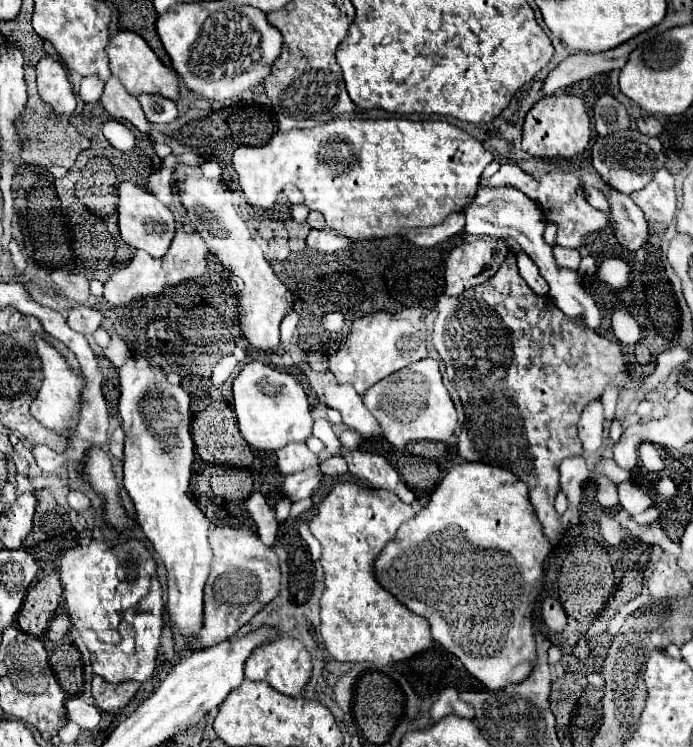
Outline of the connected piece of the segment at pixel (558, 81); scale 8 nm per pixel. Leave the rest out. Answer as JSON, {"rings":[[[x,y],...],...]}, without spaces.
{"rings":[[[634,40],[624,42],[612,50],[600,52],[600,54],[570,54],[564,62],[560,62],[544,80],[542,94],[550,96],[558,88],[572,86],[574,82],[586,80],[594,74],[620,70],[622,64],[626,64],[628,54],[634,50]]]}

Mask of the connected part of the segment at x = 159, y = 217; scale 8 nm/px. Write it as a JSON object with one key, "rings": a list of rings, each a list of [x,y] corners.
{"rings":[[[122,182],[118,188],[118,226],[122,240],[138,250],[146,250],[148,254],[166,254],[170,248],[170,242],[176,234],[178,222],[174,220],[174,214],[168,206],[164,206],[156,196],[150,192],[138,188],[134,182]]]}

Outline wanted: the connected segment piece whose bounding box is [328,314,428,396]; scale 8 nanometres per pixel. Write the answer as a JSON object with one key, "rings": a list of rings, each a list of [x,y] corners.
{"rings":[[[368,314],[352,324],[352,330],[344,346],[334,356],[330,356],[328,368],[338,382],[350,382],[356,388],[356,392],[364,396],[364,392],[382,378],[426,356],[428,354],[426,354],[424,336],[410,322],[396,320],[390,314]]]}

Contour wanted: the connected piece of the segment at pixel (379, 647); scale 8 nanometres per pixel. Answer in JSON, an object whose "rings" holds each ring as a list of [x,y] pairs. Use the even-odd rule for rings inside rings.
{"rings":[[[336,482],[318,506],[318,514],[310,522],[310,532],[322,544],[326,590],[320,598],[320,630],[332,658],[340,662],[390,664],[412,658],[432,646],[430,624],[412,610],[406,610],[398,598],[380,586],[374,574],[378,554],[396,536],[400,524],[412,516],[412,506],[396,494],[362,488],[354,482]]]}

